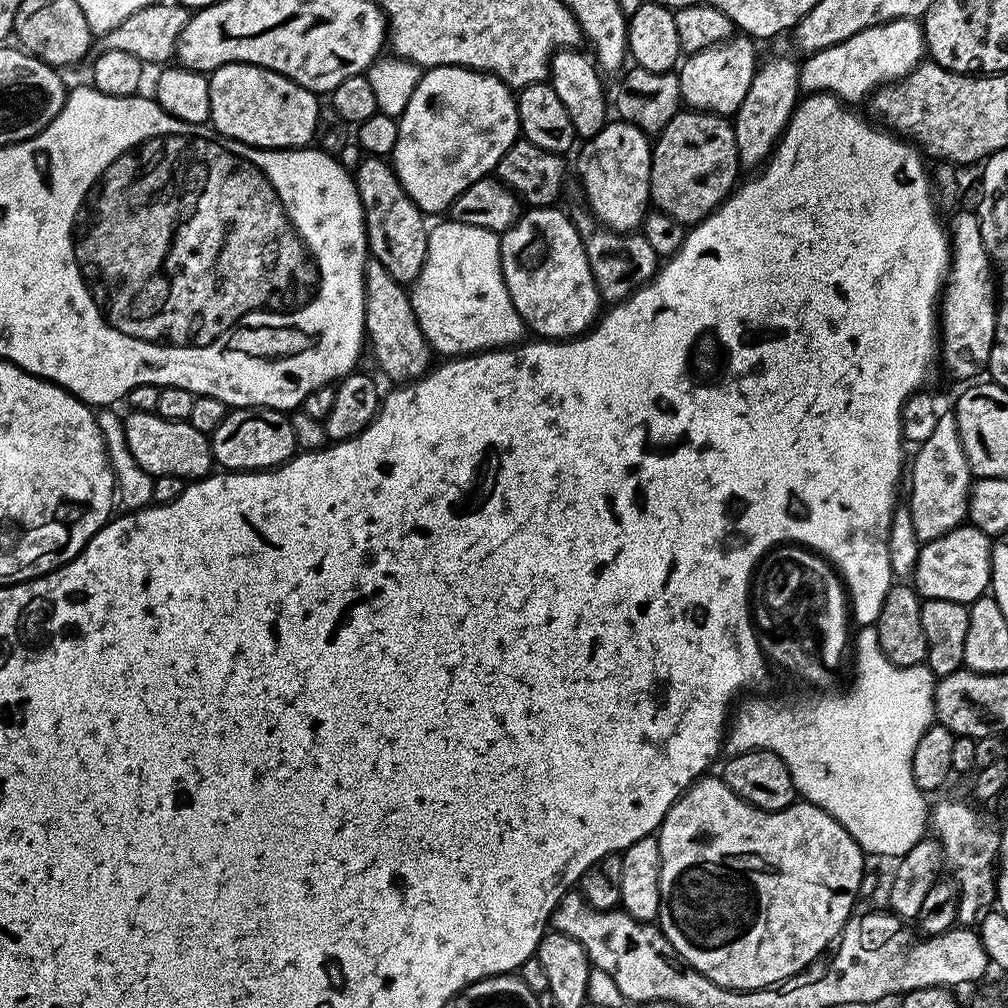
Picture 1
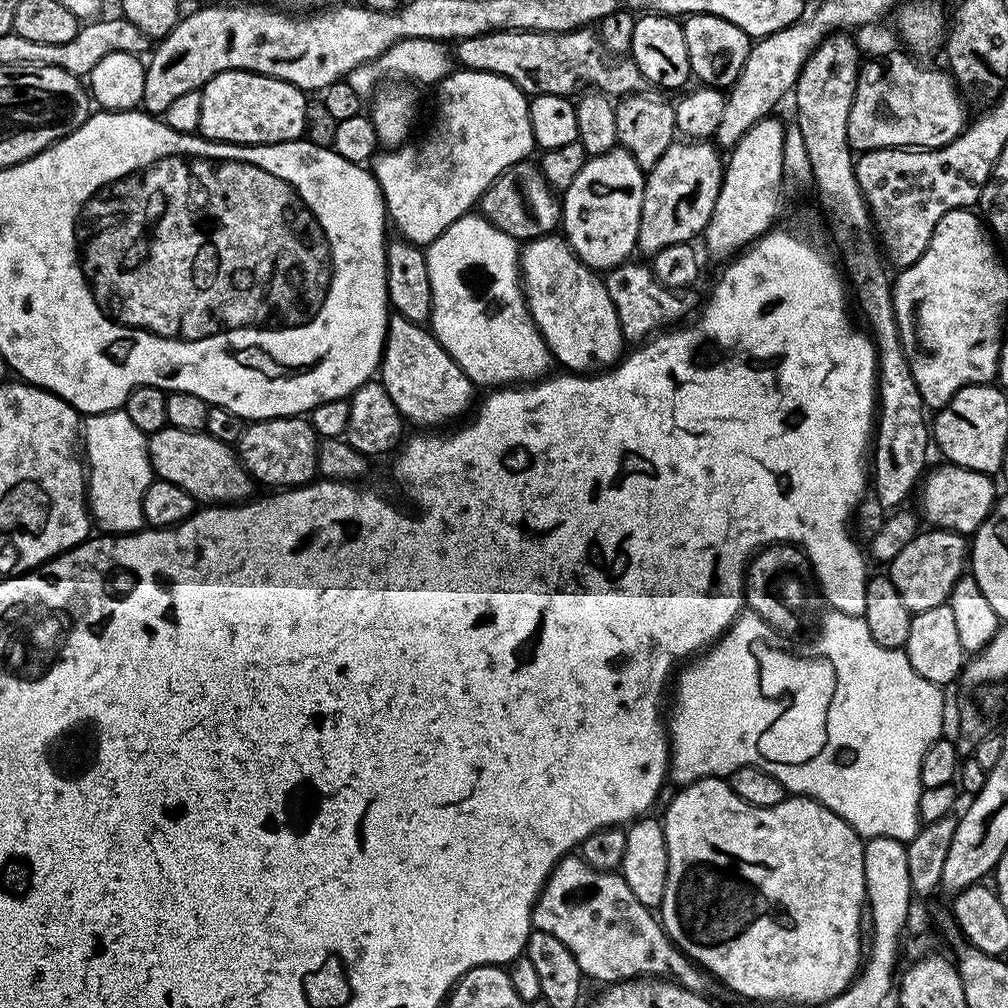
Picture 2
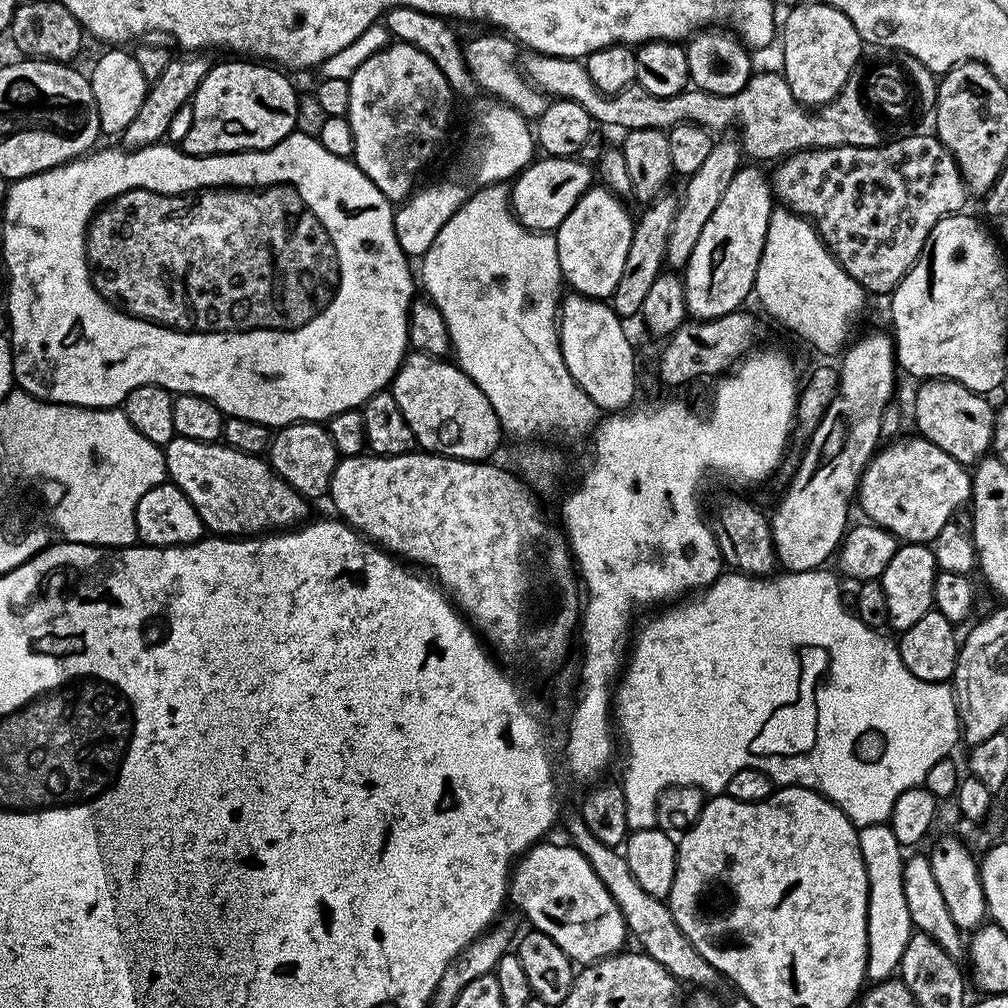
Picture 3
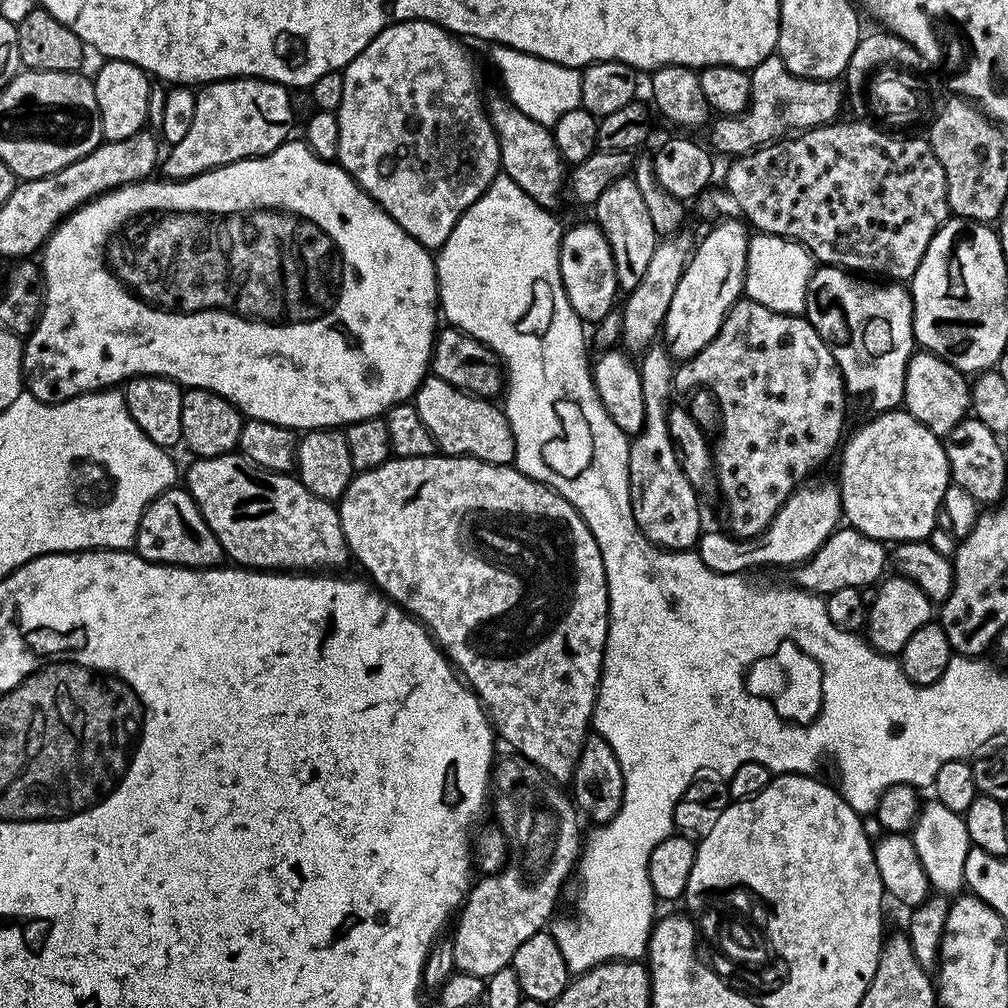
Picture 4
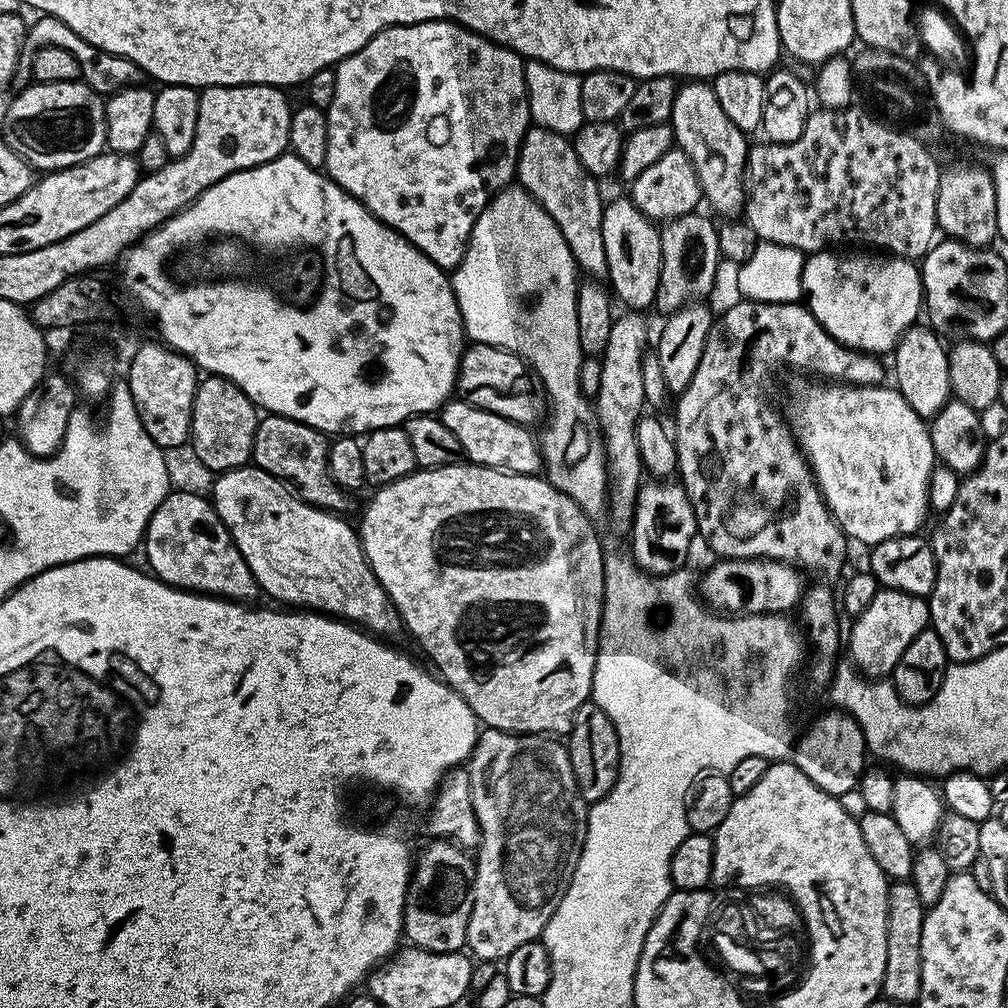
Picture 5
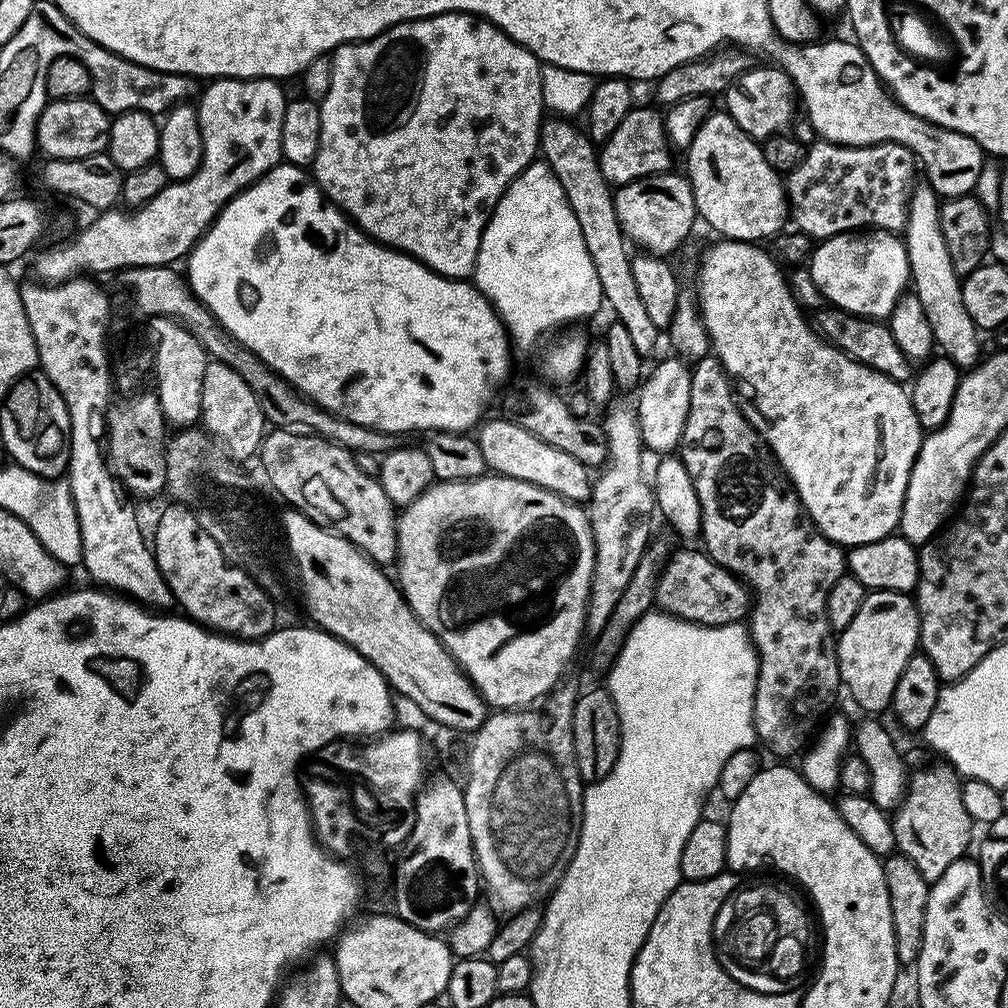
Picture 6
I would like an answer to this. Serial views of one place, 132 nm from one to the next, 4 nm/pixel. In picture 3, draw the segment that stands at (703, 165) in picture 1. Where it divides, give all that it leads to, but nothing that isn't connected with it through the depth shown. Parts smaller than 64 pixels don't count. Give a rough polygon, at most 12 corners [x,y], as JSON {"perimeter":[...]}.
{"perimeter":[[664,192],[637,217],[610,297],[620,319],[639,315],[663,271],[679,201]]}

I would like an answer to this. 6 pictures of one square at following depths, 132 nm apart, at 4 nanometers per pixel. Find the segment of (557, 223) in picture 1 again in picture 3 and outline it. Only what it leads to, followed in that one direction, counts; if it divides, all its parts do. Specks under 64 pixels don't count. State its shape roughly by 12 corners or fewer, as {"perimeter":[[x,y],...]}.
{"perimeter":[[603,299],[560,301],[566,370],[597,409],[636,396],[636,352]]}

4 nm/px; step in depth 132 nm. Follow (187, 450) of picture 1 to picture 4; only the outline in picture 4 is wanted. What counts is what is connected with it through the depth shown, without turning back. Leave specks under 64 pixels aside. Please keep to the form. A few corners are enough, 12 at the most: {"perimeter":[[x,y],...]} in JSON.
{"perimeter":[[243,454],[186,491],[229,561],[316,574],[350,560],[337,505]]}

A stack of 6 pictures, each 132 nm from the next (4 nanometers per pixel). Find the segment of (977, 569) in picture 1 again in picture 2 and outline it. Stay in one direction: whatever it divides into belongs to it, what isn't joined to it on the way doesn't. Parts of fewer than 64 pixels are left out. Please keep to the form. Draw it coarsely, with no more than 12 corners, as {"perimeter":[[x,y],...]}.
{"perimeter":[[921,531],[890,575],[913,614],[948,603],[965,575],[961,533]]}

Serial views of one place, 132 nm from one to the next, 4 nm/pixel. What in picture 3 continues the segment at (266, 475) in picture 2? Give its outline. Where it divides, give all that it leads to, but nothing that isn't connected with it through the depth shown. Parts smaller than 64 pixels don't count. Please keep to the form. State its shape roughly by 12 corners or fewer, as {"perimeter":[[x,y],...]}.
{"perimeter":[[301,420],[271,437],[272,471],[309,502],[338,459],[327,427]]}

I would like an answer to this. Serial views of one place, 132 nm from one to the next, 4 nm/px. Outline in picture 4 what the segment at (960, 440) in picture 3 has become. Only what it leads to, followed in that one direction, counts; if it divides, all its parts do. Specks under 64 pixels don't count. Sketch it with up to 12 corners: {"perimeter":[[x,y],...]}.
{"perimeter":[[913,351],[903,407],[944,438],[969,415],[970,380]]}

